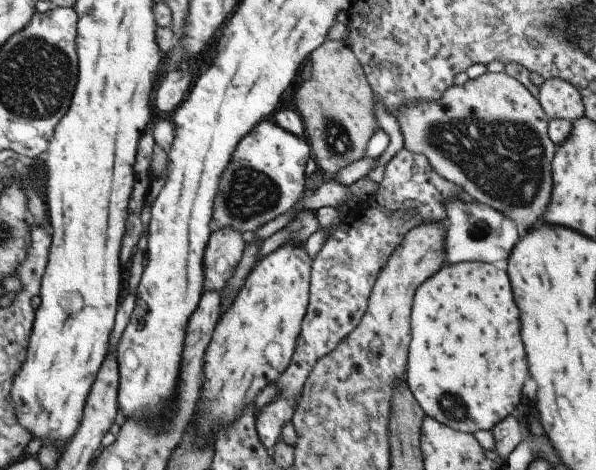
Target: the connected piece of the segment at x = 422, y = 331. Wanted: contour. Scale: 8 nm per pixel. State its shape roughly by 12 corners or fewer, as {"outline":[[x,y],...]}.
{"outline":[[445,264],[411,301],[425,416],[493,429],[527,375],[507,275]]}

